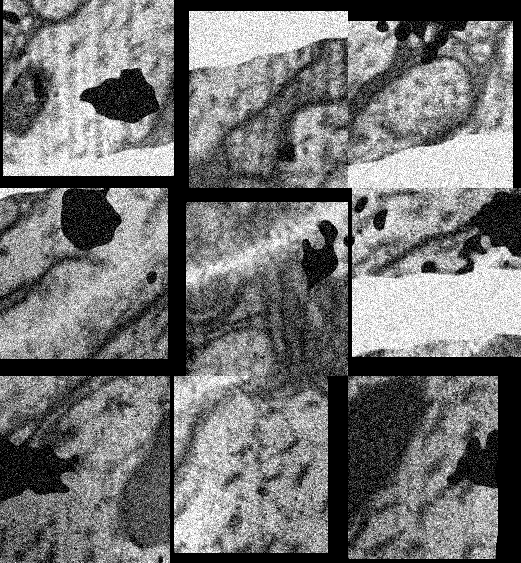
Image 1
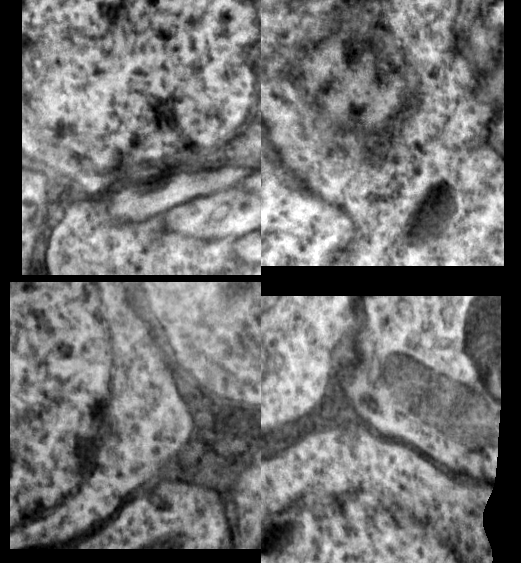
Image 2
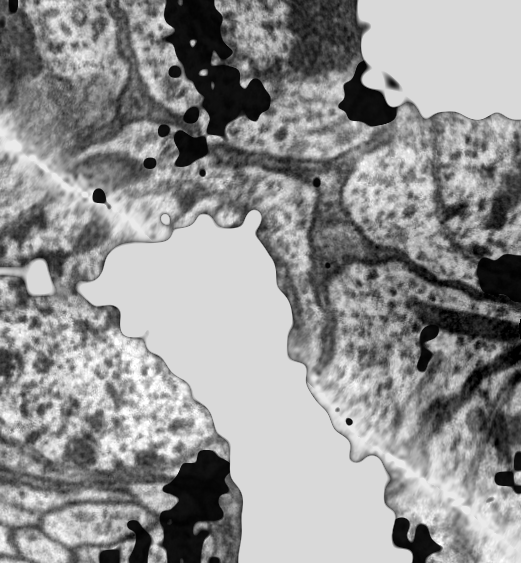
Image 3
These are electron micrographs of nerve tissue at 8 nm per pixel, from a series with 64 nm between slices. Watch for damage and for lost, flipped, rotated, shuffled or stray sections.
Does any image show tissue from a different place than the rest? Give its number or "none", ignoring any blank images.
1

